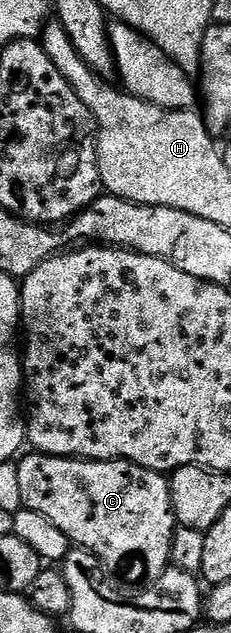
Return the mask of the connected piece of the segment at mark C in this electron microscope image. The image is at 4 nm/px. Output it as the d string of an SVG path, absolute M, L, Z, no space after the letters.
M24 454L17 463L22 506L26 510L45 513L45 517L49 517L49 521L53 521L76 548L96 555L108 572L124 584L150 585L168 571L172 566L171 549L175 546L177 524L171 484L164 472L145 469L124 459L66 459L30 454Z

